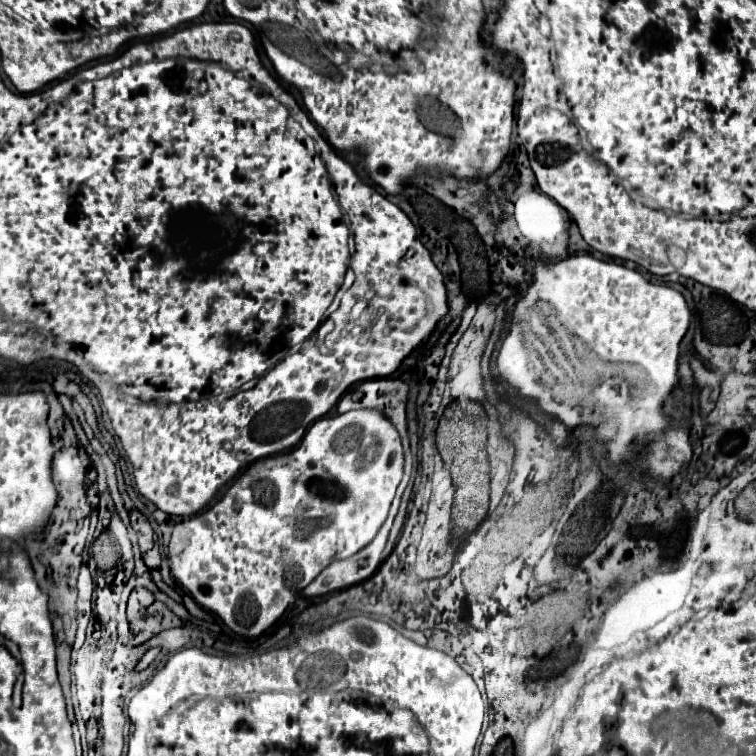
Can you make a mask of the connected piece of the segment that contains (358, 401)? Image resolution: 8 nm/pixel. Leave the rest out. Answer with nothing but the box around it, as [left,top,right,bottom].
[337,378,407,438]

